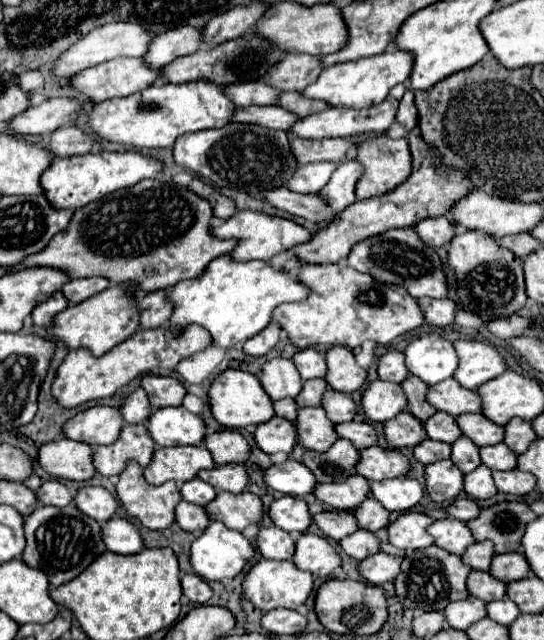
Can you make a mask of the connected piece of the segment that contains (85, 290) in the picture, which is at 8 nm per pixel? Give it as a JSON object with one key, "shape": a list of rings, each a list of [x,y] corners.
{"shape":[[[87,277],[87,279],[71,279],[69,283],[63,285],[63,295],[71,305],[81,303],[109,287],[109,281],[105,277]]]}

